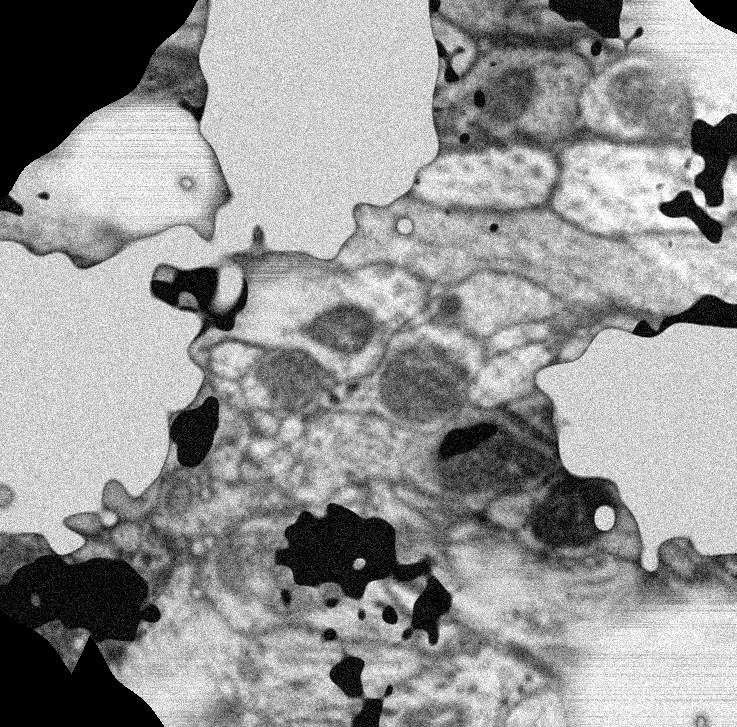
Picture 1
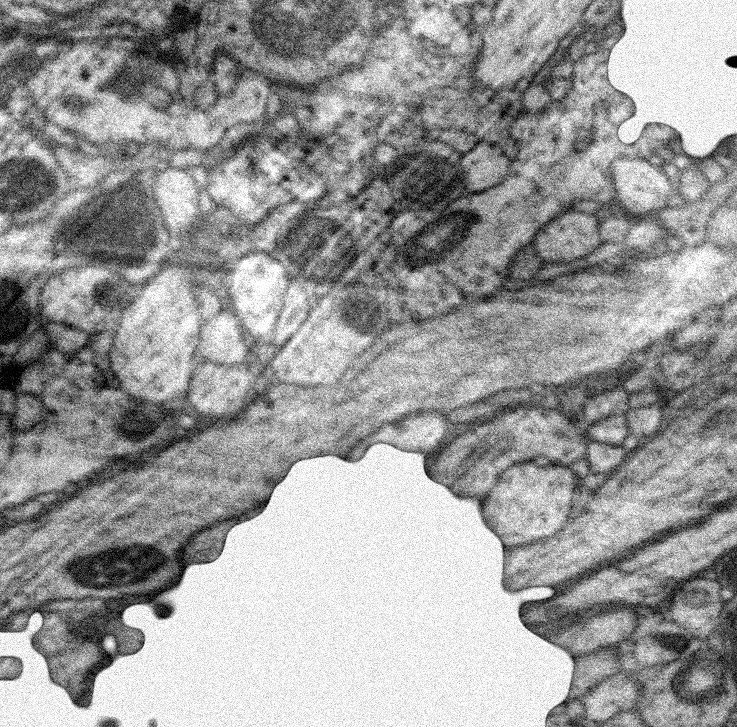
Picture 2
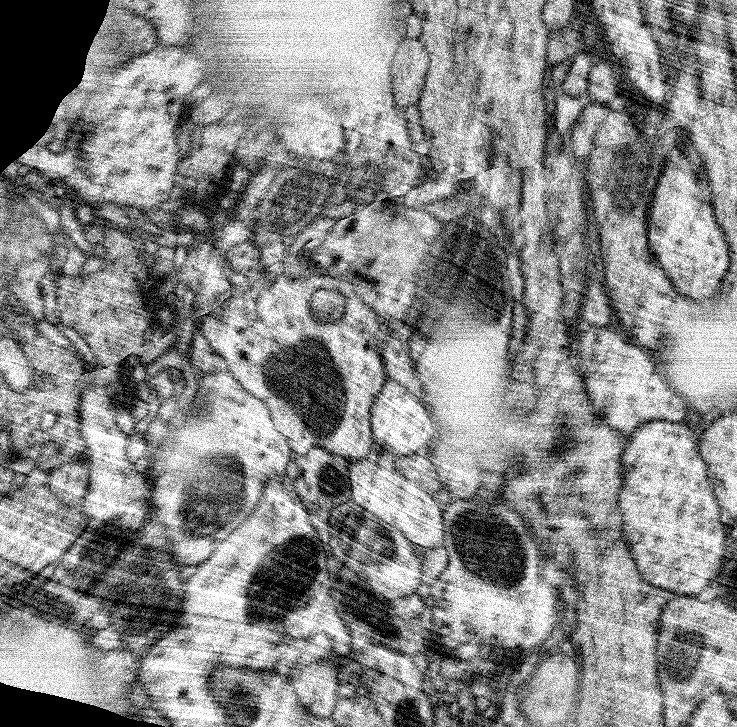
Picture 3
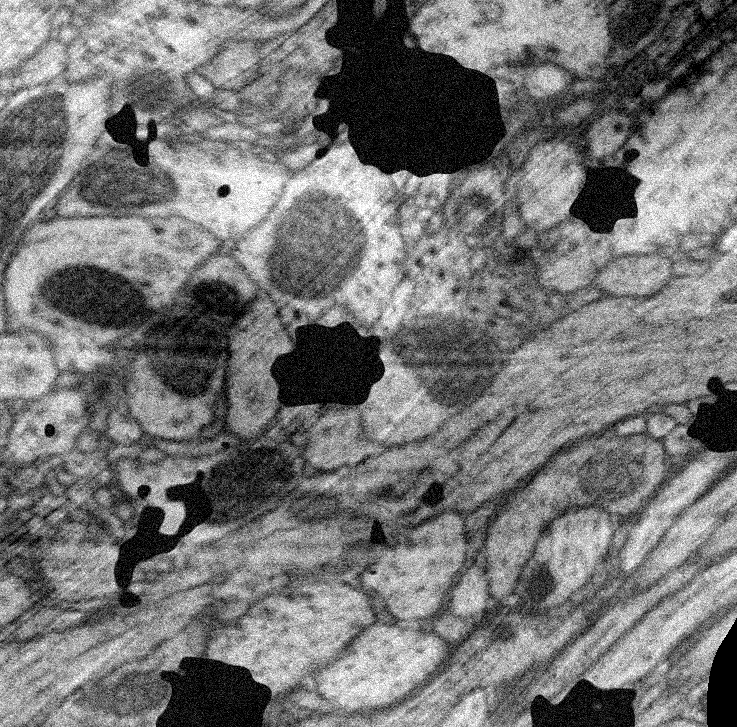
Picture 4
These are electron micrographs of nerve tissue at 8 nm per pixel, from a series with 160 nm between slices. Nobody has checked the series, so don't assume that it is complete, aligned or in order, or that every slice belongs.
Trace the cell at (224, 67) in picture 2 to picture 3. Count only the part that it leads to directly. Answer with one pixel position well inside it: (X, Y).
(314, 383)

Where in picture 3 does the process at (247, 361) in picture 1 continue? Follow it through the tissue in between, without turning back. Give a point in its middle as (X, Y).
(309, 125)

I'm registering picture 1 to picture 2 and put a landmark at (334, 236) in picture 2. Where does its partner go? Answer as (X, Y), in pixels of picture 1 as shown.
(396, 383)

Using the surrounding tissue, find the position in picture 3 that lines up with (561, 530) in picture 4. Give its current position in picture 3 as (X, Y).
(659, 245)

